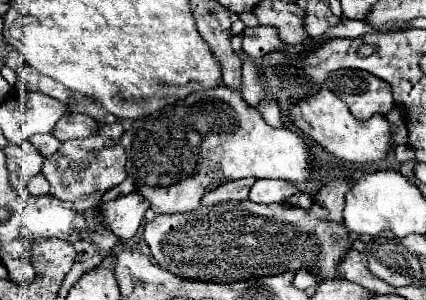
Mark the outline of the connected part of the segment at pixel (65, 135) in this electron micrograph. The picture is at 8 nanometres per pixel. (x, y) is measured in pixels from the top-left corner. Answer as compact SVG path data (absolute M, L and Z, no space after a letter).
M67 114L55 124L55 130L53 130L53 136L59 142L87 138L93 134L97 134L97 122L85 114Z

